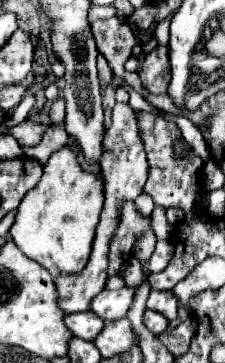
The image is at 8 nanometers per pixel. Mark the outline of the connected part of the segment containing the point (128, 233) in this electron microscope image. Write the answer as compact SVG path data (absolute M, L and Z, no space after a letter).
M122 202L120 222L110 240L108 252L108 276L120 274L120 266L124 264L124 250L132 250L136 238L150 228L150 218L142 218L134 208L134 202Z

